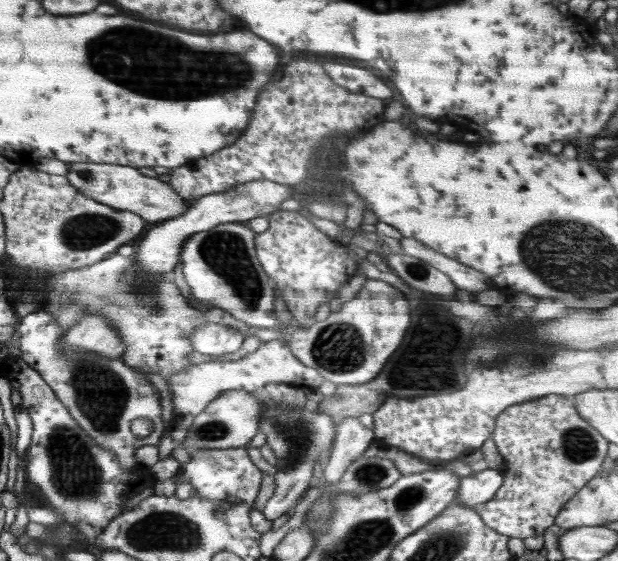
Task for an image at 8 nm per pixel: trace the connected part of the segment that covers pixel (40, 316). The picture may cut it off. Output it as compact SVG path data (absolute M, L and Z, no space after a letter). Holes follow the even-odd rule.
M37 310L22 318L20 353L24 363L40 372L47 384L56 392L58 400L68 409L81 427L98 445L112 450L128 470L137 465L137 451L146 444L159 444L167 430L162 420L160 394L145 372L127 364L122 357L108 358L84 348L61 349L65 331L57 325L57 316L48 310ZM146 417L152 420L152 433L148 437L134 437L130 421Z

